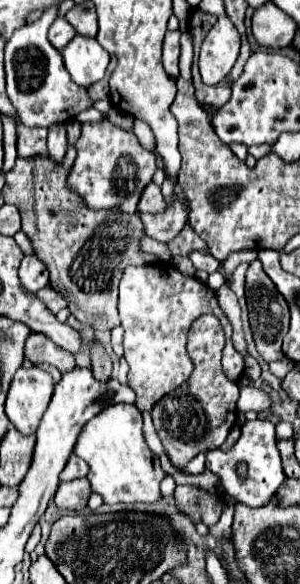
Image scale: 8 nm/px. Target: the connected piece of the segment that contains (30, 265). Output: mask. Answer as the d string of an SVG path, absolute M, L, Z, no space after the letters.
M25 257L21 261L21 267L19 267L19 279L23 283L23 287L29 291L29 293L37 293L39 289L43 289L45 285L49 285L49 271L45 269L45 265L35 257Z

